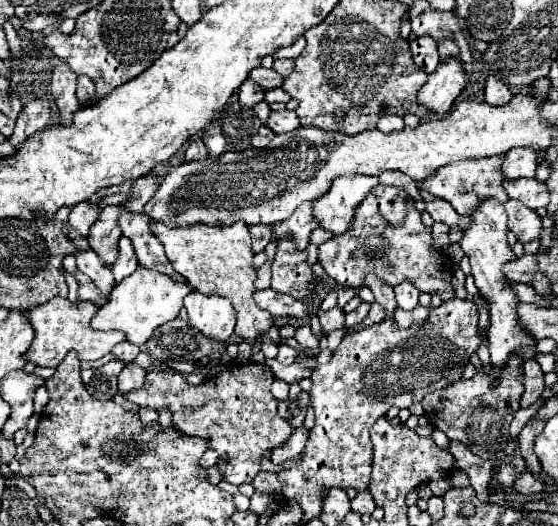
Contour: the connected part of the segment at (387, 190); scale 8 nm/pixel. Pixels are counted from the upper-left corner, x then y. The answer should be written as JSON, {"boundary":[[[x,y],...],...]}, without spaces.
{"boundary":[[[379,184],[371,190],[357,208],[353,228],[319,246],[319,262],[343,288],[361,288],[365,274],[375,272],[391,286],[409,278],[421,292],[437,292],[443,300],[455,296],[451,288],[449,260],[433,246],[431,228],[421,222],[413,198],[403,188]]]}

